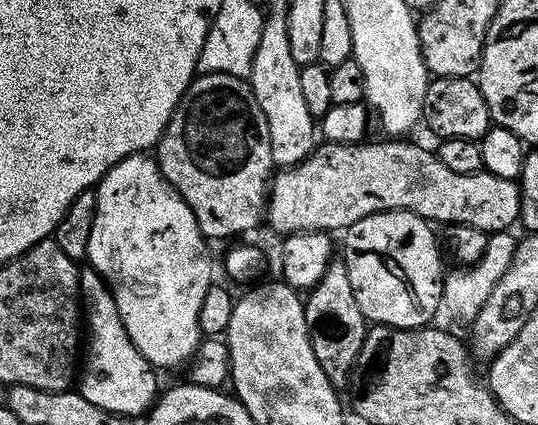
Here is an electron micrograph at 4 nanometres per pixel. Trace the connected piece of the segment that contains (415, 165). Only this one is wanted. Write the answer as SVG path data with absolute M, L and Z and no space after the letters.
M363 140L355 142L353 146L348 144L336 144L335 142L323 141L321 144L315 145L314 151L308 155L300 164L288 166L279 169L273 175L268 191L268 201L266 203L265 221L270 222L270 226L279 236L287 234L304 234L307 230L316 230L319 232L345 232L349 226L356 224L356 220L364 220L364 216L372 216L379 214L385 210L410 210L414 214L420 215L431 224L439 224L438 222L446 222L445 224L453 224L456 226L471 226L472 228L480 228L484 233L500 234L511 229L513 222L519 221L522 213L522 187L515 179L505 178L504 176L492 176L484 169L477 170L471 174L464 172L452 172L452 168L447 168L443 162L438 159L437 153L433 149L425 150L422 146L417 146L414 142L406 142L410 140L382 140L386 142L369 142Z

